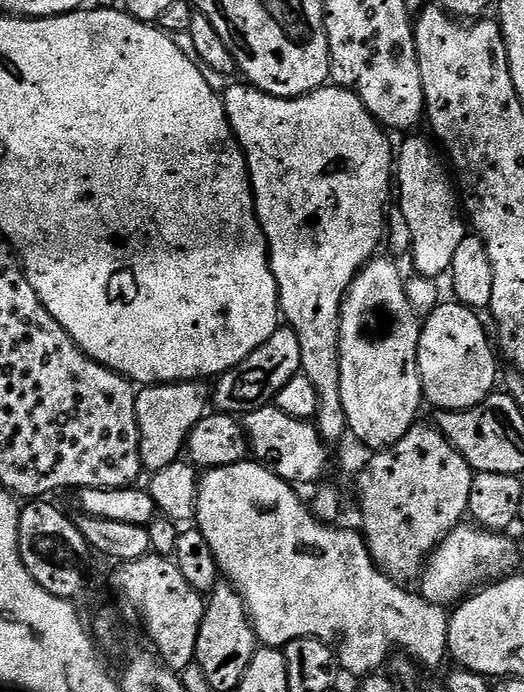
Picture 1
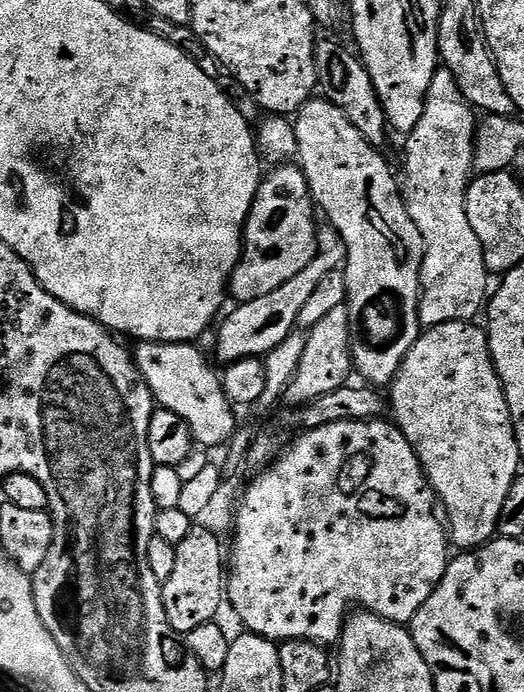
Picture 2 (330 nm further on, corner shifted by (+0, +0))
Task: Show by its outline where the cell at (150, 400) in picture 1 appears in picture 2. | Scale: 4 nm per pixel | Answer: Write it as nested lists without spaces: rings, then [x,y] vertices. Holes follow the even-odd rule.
[[[331,230],[321,231],[316,256],[305,268],[294,274],[294,278],[278,286],[278,290],[270,290],[270,294],[262,294],[262,298],[254,298],[245,304],[236,304],[233,312],[219,321],[220,328],[215,329],[214,355],[221,360],[221,365],[227,366],[236,360],[245,360],[251,356],[267,357],[268,353],[274,351],[286,337],[293,335],[297,327],[298,314],[306,304],[306,298],[314,294],[318,282],[322,282],[322,278],[326,278],[328,272],[337,271],[343,263],[344,244],[339,236]]]

